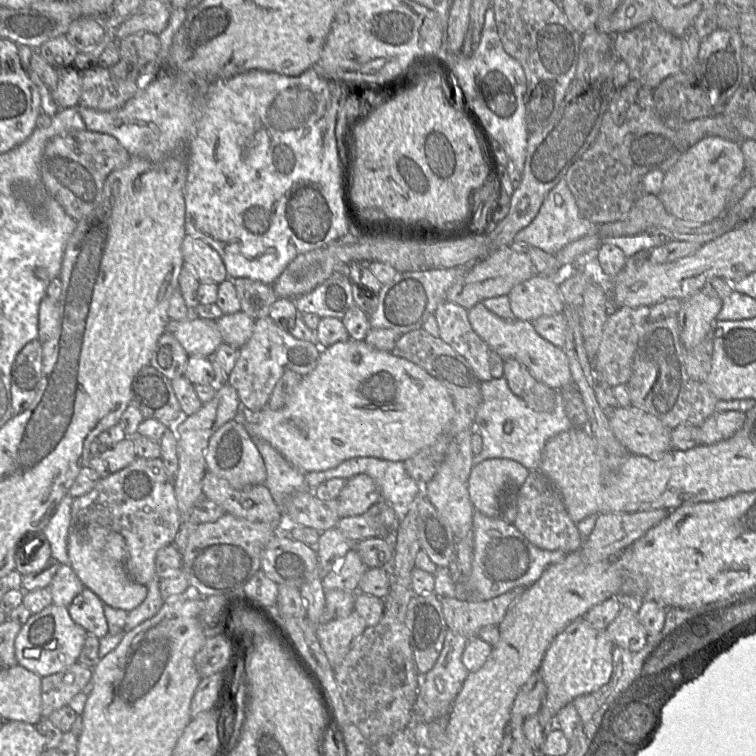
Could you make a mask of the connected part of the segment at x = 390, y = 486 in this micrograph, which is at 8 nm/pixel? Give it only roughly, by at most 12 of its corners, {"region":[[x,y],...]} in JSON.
{"region":[[358,457],[305,473],[311,489],[333,478],[366,474],[400,522],[425,495],[401,461]]}

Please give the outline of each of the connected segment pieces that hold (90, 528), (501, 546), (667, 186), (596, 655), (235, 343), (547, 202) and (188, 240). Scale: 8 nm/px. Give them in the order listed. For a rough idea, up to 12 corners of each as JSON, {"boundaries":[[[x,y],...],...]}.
{"boundaries":[[[73,526],[70,566],[101,601],[130,612],[147,586],[126,570],[123,536]],[[473,509],[472,570],[437,568],[439,598],[487,601],[536,583],[563,551]],[[705,137],[664,174],[658,199],[707,223],[745,169],[740,143]],[[583,618],[566,626],[538,669],[540,709],[555,716],[604,686],[613,648]],[[243,311],[214,322],[223,342],[239,350],[255,320]],[[563,177],[515,235],[551,255],[598,226],[580,215]],[[186,234],[182,254],[200,283],[228,279],[221,256]]]}

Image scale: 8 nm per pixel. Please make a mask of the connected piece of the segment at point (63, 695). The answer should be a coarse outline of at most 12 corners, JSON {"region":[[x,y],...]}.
{"region":[[78,662],[41,679],[42,717],[69,704],[92,679]]}

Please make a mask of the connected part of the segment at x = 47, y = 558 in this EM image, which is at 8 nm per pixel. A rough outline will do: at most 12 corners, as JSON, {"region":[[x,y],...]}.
{"region":[[35,534],[17,552],[22,576],[41,571],[52,560],[49,540]]}

